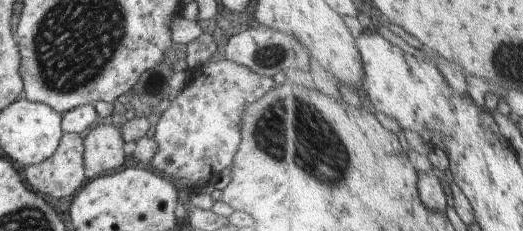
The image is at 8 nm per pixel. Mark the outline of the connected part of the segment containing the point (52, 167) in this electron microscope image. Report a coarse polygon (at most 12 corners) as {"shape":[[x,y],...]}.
{"shape":[[62,133],[55,152],[24,168],[27,186],[65,198],[85,180],[82,138]]}

